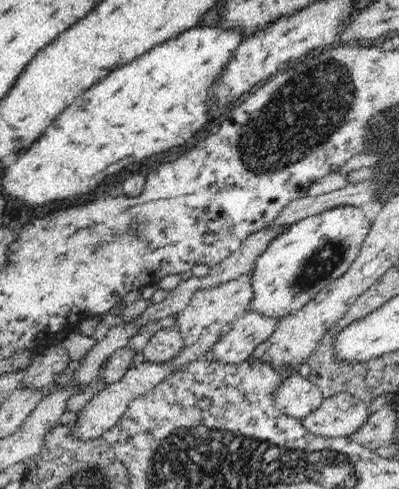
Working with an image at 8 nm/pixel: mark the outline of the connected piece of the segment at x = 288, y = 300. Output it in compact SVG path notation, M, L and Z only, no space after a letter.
M336 206L308 216L275 236L251 268L254 298L250 310L276 321L301 310L356 260L370 230L358 206Z

